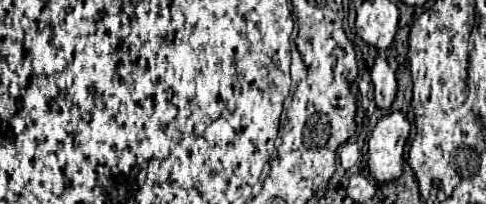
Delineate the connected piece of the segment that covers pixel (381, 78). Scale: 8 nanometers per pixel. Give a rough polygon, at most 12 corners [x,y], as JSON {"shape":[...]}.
{"shape":[[385,56],[371,70],[375,104],[391,108],[397,78]]}

